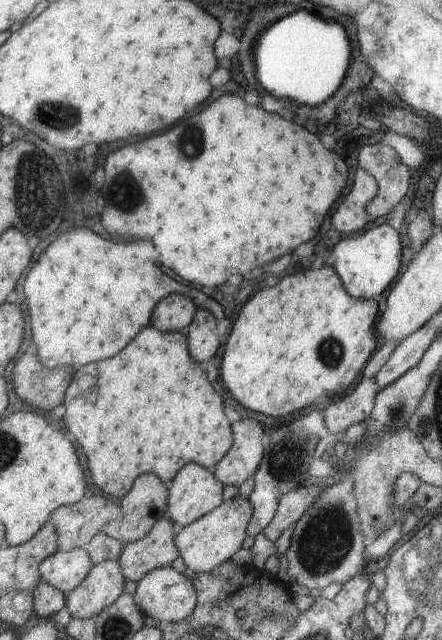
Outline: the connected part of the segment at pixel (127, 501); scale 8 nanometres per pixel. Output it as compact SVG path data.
M142 474L138 475L133 480L133 485L130 491L122 498L118 499L120 502L120 510L122 521L119 525L106 525L104 534L110 538L120 541L123 545L129 542L134 542L142 539L152 525L166 517L166 501L168 499L168 486L156 477L156 475Z

